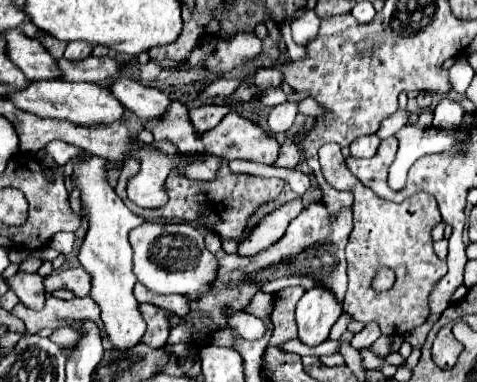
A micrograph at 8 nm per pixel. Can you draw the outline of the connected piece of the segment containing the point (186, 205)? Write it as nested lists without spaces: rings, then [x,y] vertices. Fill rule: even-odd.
[[[133,158],[125,160],[123,172],[119,176],[119,184],[115,188],[115,192],[119,194],[119,198],[139,216],[143,216],[145,220],[171,220],[171,218],[179,218],[185,220],[189,224],[197,224],[197,226],[209,226],[211,230],[219,232],[223,238],[233,238],[233,240],[241,240],[243,238],[243,230],[245,224],[249,220],[249,216],[263,206],[265,202],[271,202],[279,196],[279,192],[283,190],[283,186],[287,184],[287,180],[281,178],[257,178],[257,176],[249,176],[249,174],[235,174],[229,170],[227,162],[221,164],[219,176],[213,182],[197,182],[197,180],[189,180],[185,176],[181,176],[179,172],[171,172],[167,182],[165,182],[165,190],[167,190],[167,204],[161,208],[139,208],[137,204],[129,202],[125,196],[125,180],[129,180],[131,176],[135,176],[135,172],[139,170],[139,162]]]

